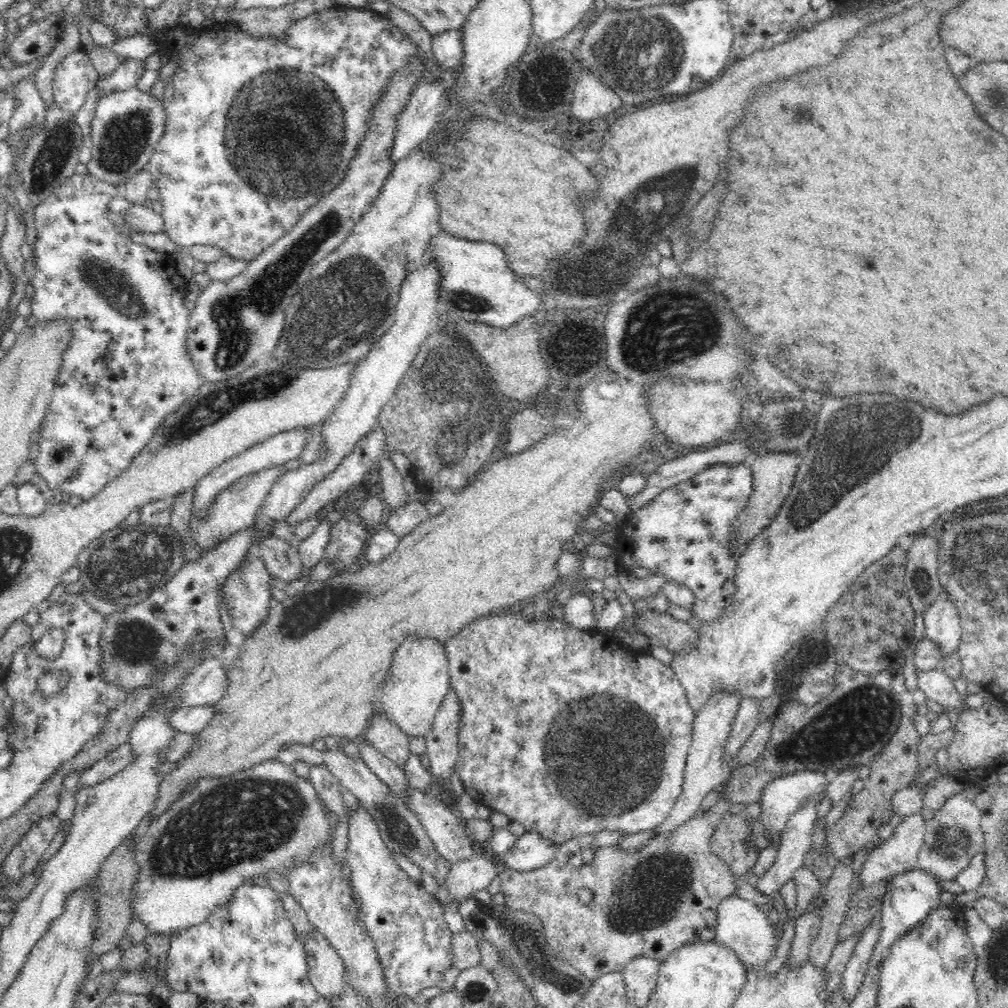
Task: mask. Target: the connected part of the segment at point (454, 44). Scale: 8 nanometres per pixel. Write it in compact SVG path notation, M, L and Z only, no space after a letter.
M448 30L438 35L432 35L432 54L443 69L462 66L463 41L462 30Z

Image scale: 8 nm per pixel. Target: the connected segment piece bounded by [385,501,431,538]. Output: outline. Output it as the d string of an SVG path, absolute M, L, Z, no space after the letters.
M417 501L407 503L403 508L387 515L385 526L402 538L413 532L420 524L430 520L431 515L424 504Z

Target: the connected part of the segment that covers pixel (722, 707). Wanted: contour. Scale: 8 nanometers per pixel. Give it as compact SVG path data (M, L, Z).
M716 691L697 712L693 724L693 741L689 748L685 767L683 789L668 818L654 828L656 835L672 832L675 828L683 825L695 815L696 811L700 810L700 802L704 800L706 794L728 780L730 775L724 771L726 765L722 756L724 756L724 744L728 742L728 734L732 730L741 699L736 693Z

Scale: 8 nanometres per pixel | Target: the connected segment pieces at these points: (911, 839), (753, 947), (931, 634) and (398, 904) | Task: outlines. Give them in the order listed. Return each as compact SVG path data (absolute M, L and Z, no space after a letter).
M920 811L904 817L904 820L894 829L894 834L866 855L866 860L860 868L861 886L867 887L895 874L919 868L917 858L924 844L926 825L927 822L924 821L924 815Z
M738 895L728 896L718 906L715 941L732 949L745 966L759 966L763 969L773 960L776 946L780 942L780 937L776 935L774 929L775 926L768 922L766 914L758 905L750 900L742 899Z
M942 589L924 615L925 637L938 643L942 649L939 668L943 670L943 659L954 650L958 650L962 637L962 626L956 605L948 599L948 593Z
M359 803L359 808L349 812L348 843L345 851L345 862L351 870L350 880L352 896L357 902L357 920L363 924L368 936L372 939L380 965L383 966L384 979L392 995L412 1000L419 998L420 991L436 987L443 980L443 975L453 965L451 940L453 933L444 921L443 907L421 885L414 884L408 874L400 869L396 858L390 853L382 840L375 818L370 816Z

